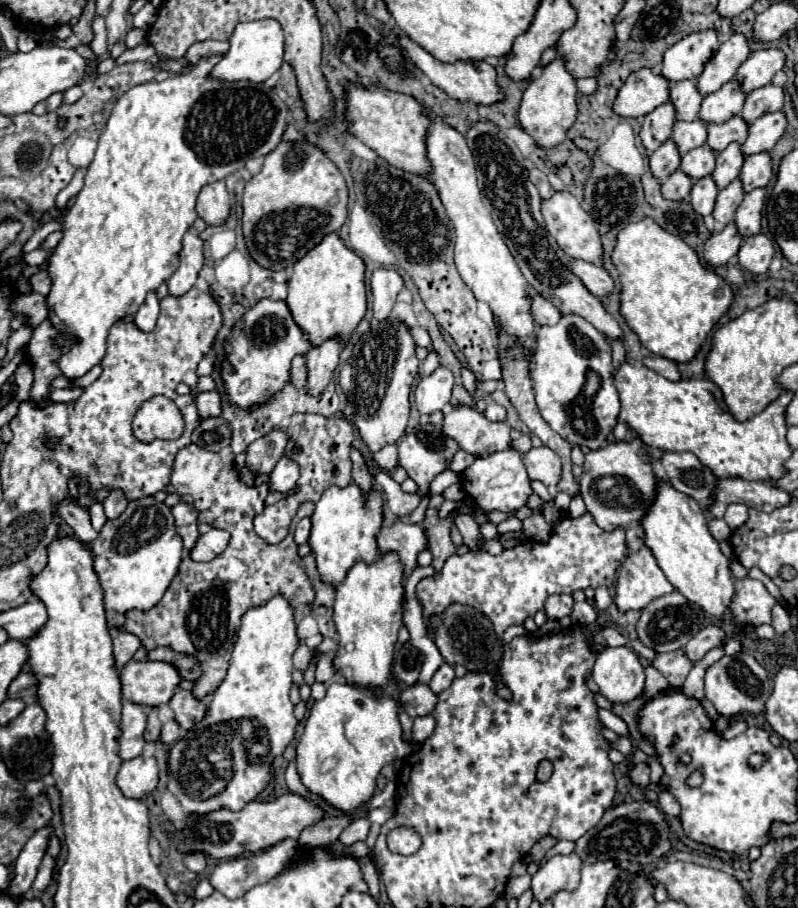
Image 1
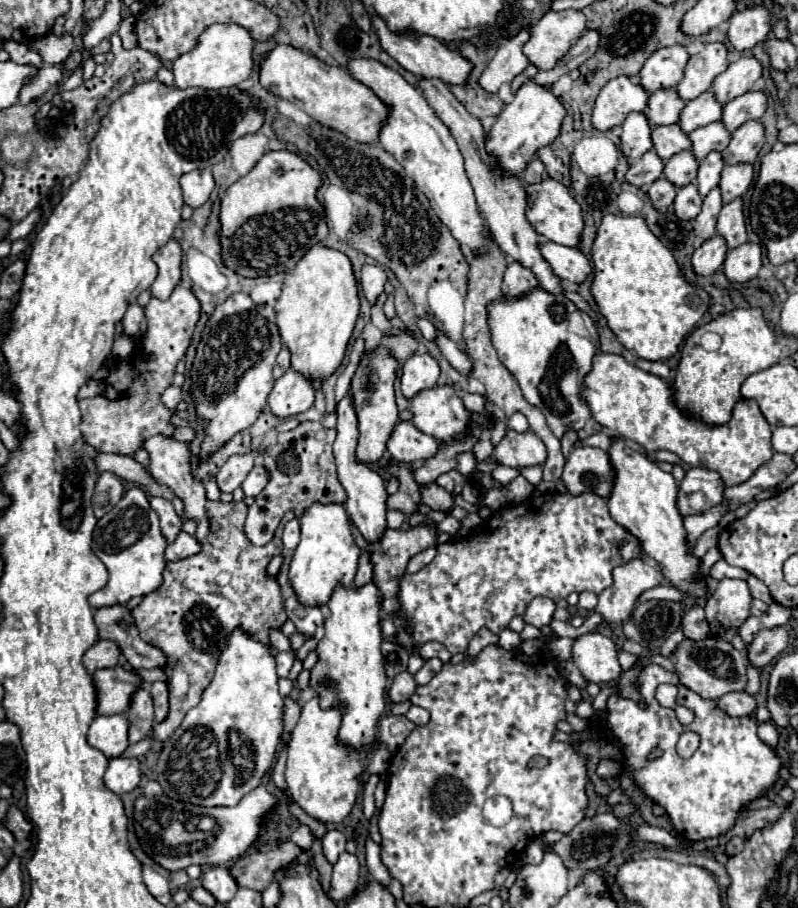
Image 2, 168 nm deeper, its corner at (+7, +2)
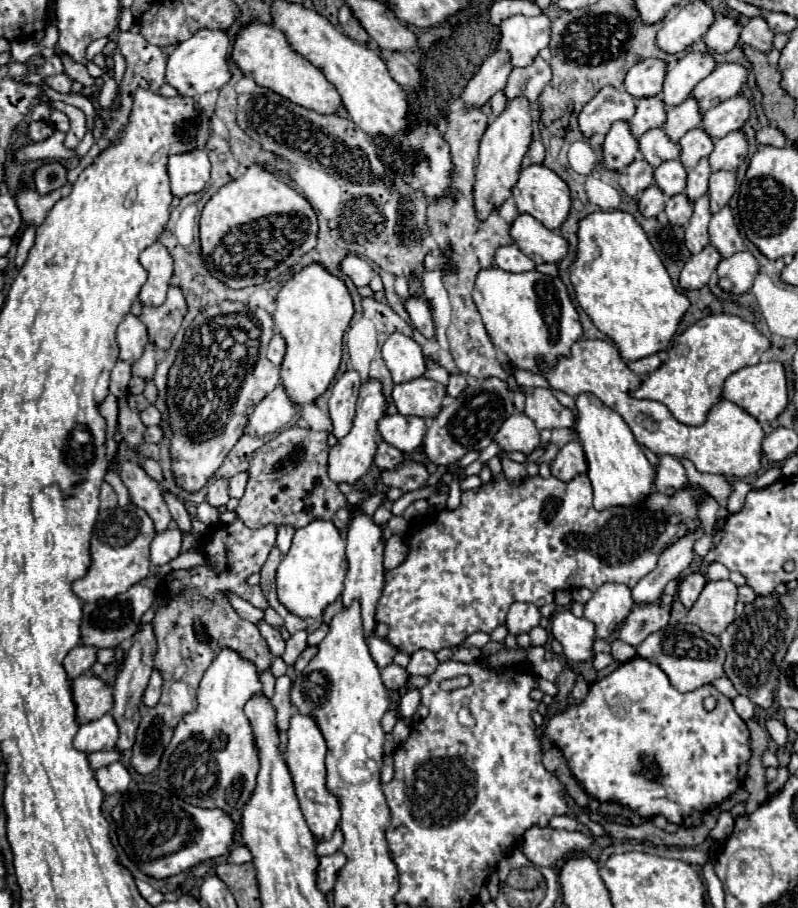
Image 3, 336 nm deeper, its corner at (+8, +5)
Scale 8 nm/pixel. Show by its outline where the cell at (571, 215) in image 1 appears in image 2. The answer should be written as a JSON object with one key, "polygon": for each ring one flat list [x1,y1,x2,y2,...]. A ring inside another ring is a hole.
{"polygon":[[544,179,538,185,528,185,528,211,526,217,532,223,532,227,546,239,554,241,558,245,566,247,578,247,582,229,584,229,584,217,580,205,570,195,570,189,554,179]]}

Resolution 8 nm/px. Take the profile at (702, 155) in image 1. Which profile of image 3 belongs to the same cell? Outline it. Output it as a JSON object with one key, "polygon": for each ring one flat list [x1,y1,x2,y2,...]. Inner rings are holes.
{"polygon":[[669,160,655,168,653,178,665,196,675,196,685,190,685,174,687,170,681,166,679,160]]}

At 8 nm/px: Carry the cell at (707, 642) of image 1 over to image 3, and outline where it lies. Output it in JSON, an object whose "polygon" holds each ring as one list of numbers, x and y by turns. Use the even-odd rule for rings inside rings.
{"polygon":[[689,572,679,580,679,592,677,592,677,600,689,610,693,606,693,602,699,598,703,586,705,586,705,576,701,572]]}

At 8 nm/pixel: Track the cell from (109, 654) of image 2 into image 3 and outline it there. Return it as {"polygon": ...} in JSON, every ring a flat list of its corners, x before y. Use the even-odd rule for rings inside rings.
{"polygon":[[75,646,63,660,63,668,67,672,69,680,75,680,77,676,85,674,91,664,97,660,97,648,93,646]]}

